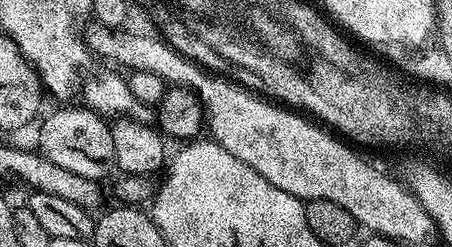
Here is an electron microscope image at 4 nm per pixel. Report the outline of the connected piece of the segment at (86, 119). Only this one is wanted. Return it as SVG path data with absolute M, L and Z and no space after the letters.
M60 108L46 116L40 128L38 148L46 159L54 162L54 166L62 166L73 174L82 174L82 178L98 181L103 181L104 176L114 172L114 138L112 125L107 119L104 121L98 113L88 108Z

